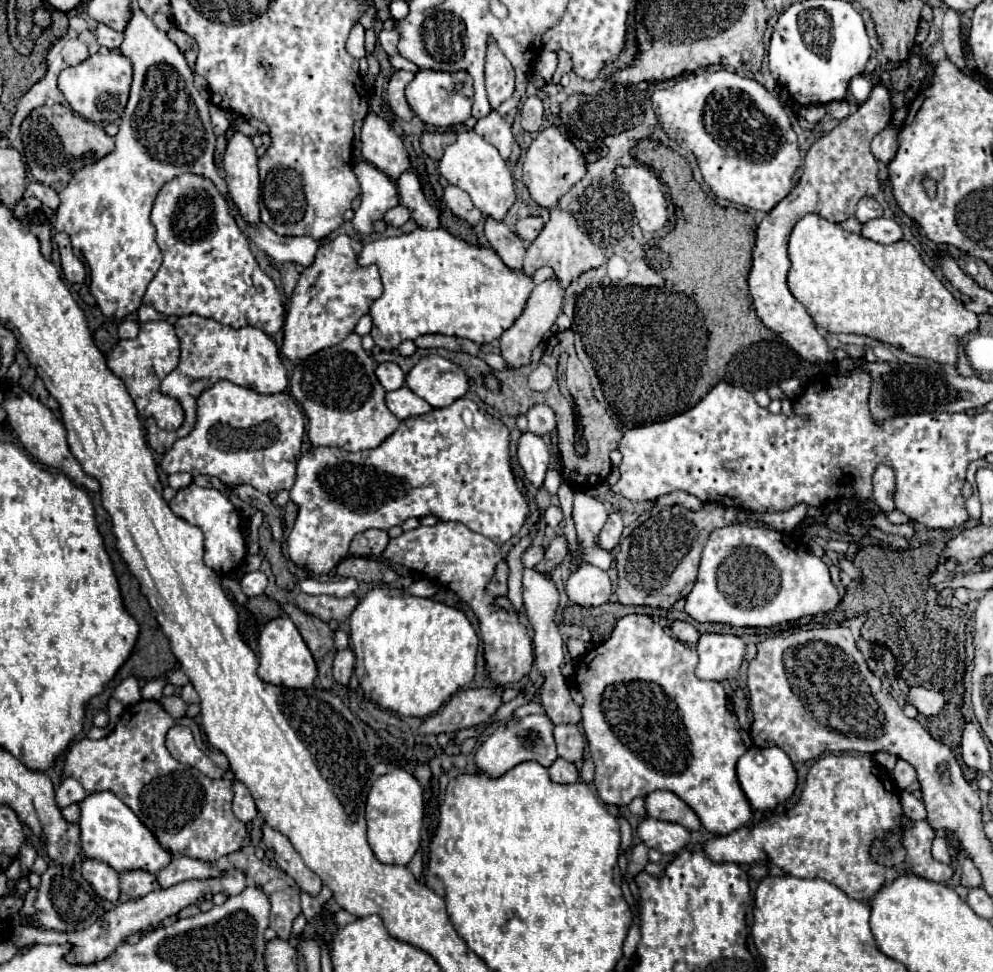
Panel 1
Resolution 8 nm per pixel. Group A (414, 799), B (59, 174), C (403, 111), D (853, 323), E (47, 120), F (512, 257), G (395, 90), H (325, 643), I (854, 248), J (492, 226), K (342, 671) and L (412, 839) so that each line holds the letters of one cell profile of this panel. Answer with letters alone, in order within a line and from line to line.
A L
B E
C G
D I
F J
H
K

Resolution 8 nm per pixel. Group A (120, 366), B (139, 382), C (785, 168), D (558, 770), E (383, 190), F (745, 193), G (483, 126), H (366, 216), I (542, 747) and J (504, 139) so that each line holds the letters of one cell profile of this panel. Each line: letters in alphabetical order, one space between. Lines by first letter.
A B
C F
D
E H
G J
I

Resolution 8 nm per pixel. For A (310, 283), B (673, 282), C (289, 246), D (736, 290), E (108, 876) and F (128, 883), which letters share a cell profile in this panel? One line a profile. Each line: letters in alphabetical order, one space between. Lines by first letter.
A
B D
C
E
F

